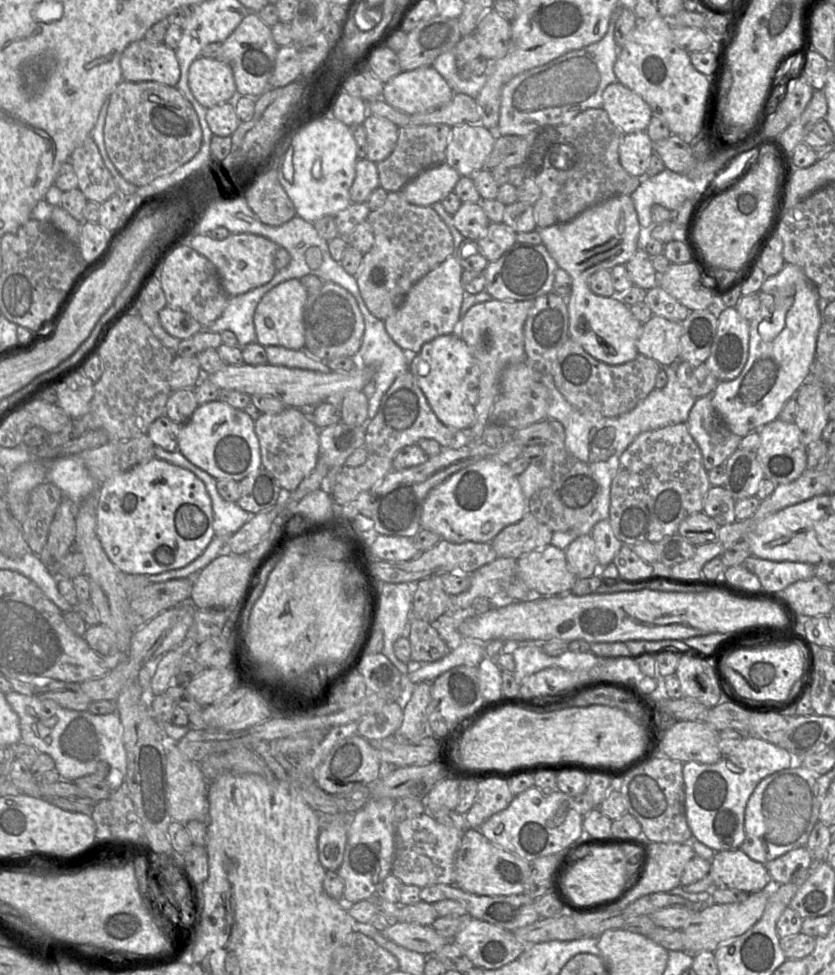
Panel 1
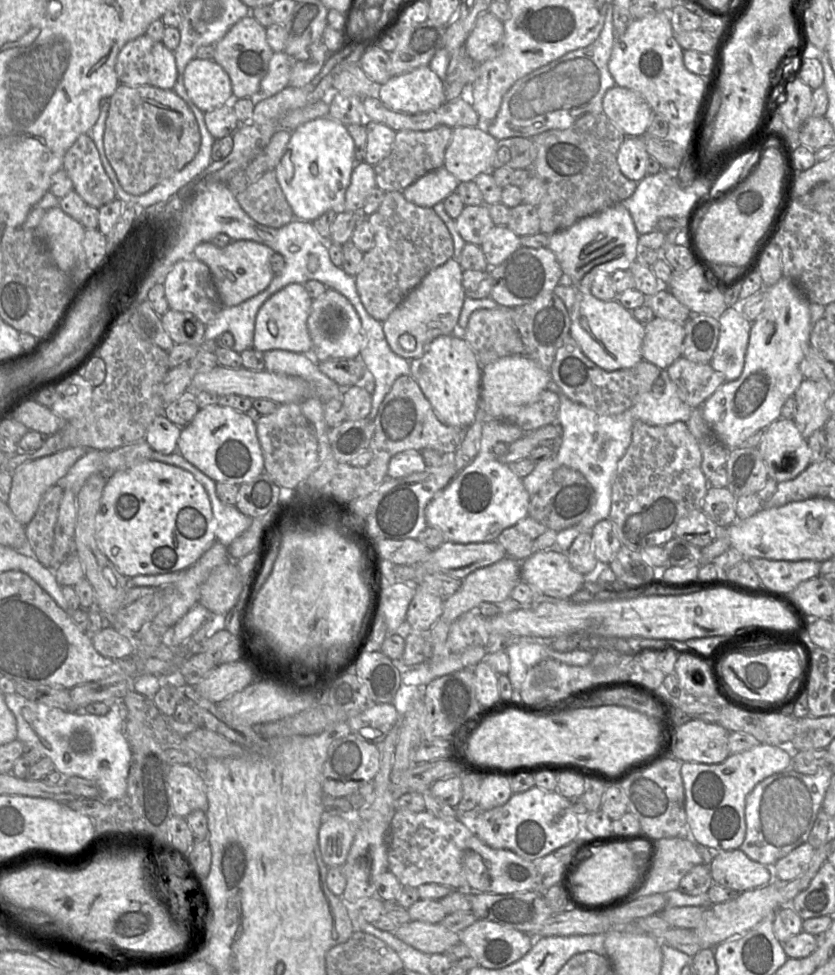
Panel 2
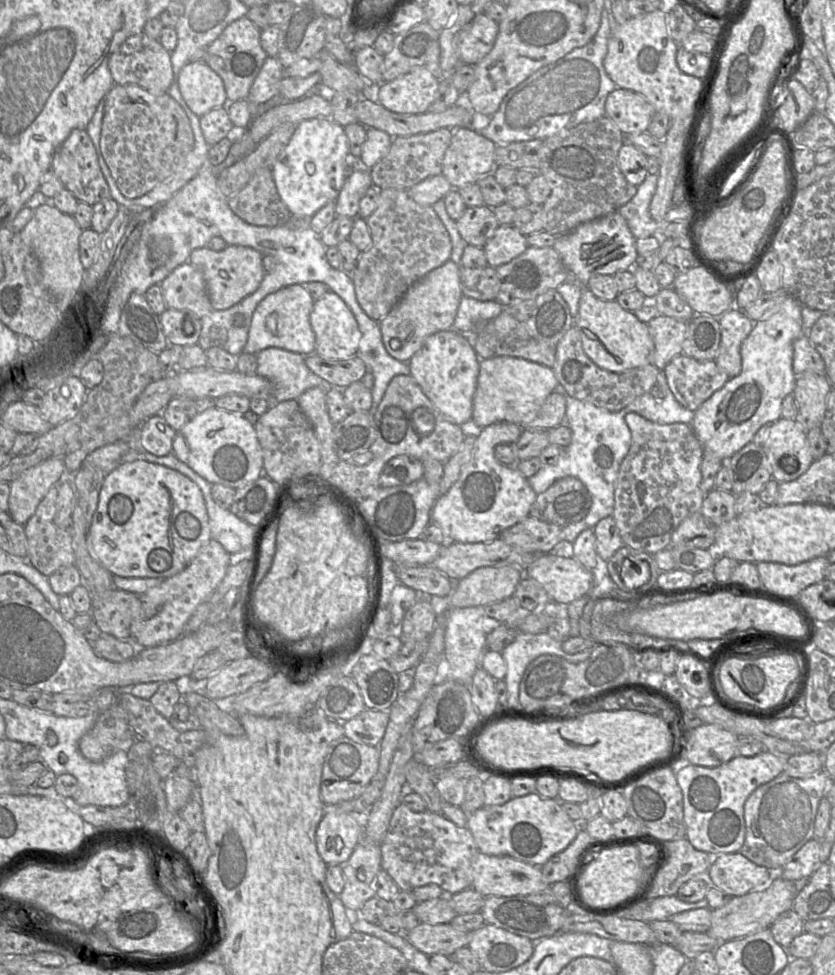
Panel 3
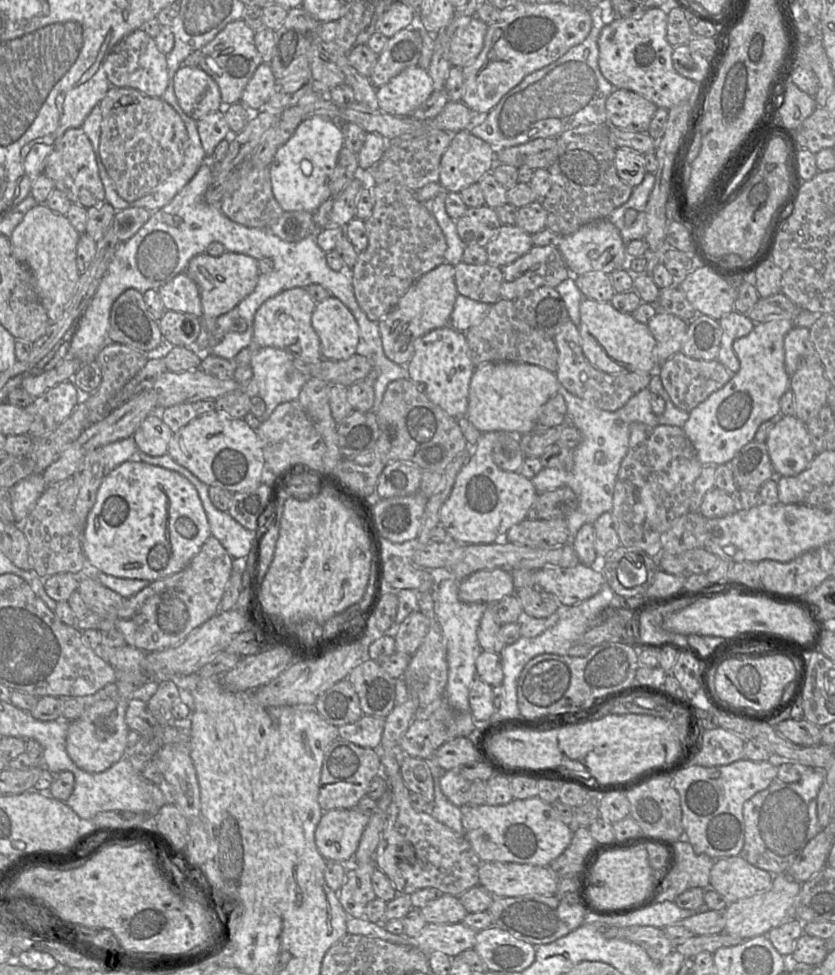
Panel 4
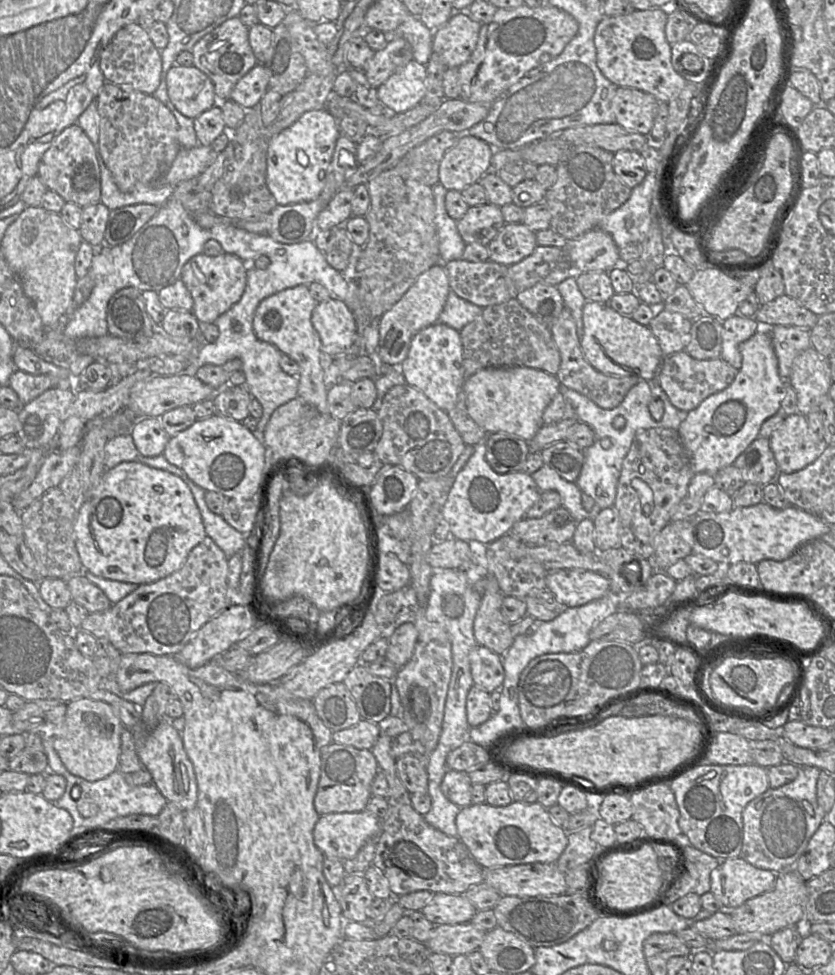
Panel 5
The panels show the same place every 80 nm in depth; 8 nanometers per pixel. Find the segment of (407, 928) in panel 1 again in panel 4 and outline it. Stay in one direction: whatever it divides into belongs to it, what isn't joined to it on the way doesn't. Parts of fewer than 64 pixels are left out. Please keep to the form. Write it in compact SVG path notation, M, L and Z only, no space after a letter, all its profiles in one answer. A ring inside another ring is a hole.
M462 922L430 923L413 939L413 944L427 954L442 952L453 958L474 947L478 932Z

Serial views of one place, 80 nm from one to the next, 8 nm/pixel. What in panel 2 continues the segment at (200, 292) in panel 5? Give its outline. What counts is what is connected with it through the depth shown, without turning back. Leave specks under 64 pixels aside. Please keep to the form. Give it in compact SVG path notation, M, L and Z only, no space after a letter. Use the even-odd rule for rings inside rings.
M239 240L231 241L223 248L216 247L211 241L202 242L194 248L192 255L209 267L223 307L233 307L260 293L271 283L274 273L270 257L273 253L263 244Z

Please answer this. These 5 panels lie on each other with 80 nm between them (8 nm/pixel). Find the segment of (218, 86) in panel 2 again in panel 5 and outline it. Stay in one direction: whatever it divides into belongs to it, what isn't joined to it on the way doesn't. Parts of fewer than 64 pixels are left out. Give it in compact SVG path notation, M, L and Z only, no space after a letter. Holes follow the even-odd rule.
M174 65L166 74L166 83L172 104L189 119L195 120L218 104L212 81L193 65Z

